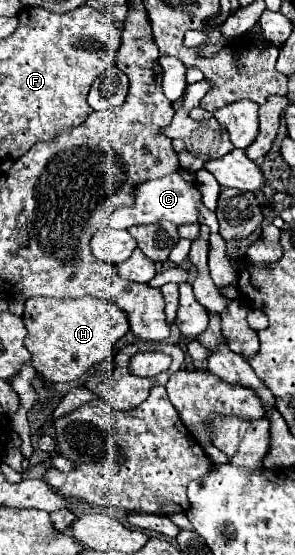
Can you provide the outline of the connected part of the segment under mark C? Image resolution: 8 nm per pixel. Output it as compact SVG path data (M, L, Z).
M170 174L158 180L148 180L144 184L138 184L138 188L134 190L134 198L136 204L132 208L118 208L112 218L110 218L110 226L116 230L128 230L132 226L140 226L140 224L154 224L160 220L168 220L174 222L176 226L184 224L184 222L198 222L198 210L196 204L200 202L200 192L196 188L196 184L188 184L180 178L180 174Z

